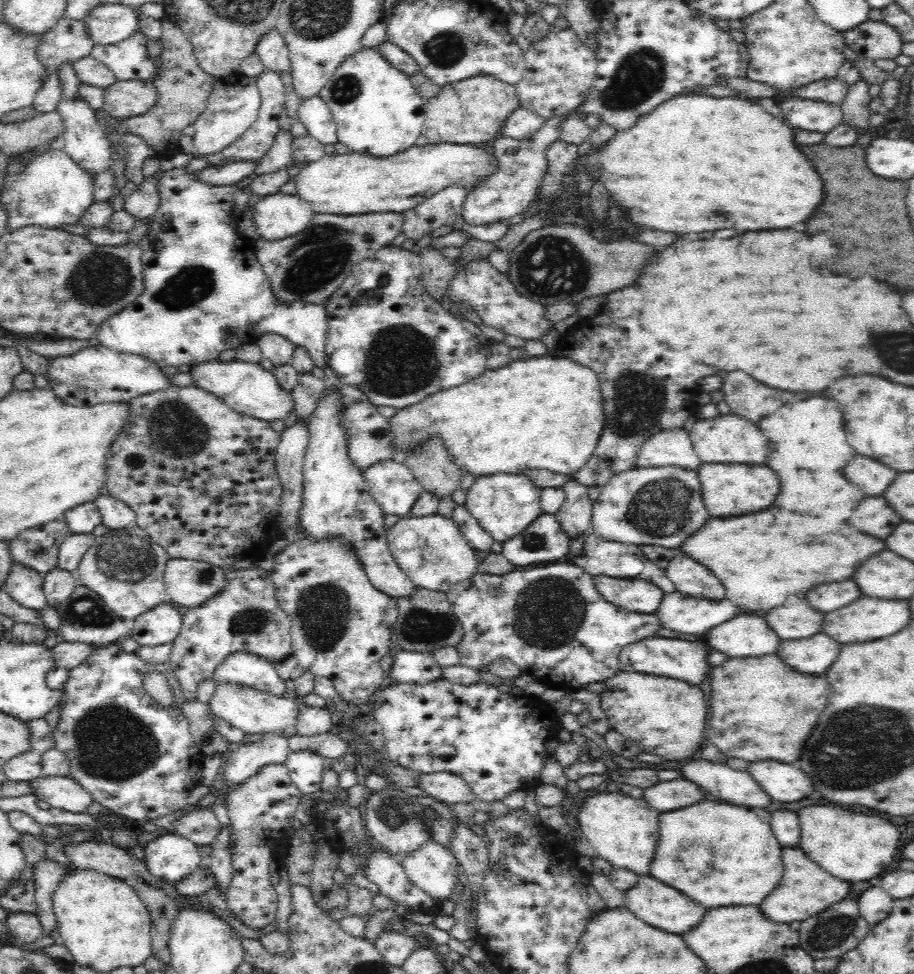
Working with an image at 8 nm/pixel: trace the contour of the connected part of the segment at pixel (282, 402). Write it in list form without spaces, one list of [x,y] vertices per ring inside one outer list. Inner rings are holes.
[[[208,360],[200,364],[190,365],[188,371],[192,384],[216,395],[222,399],[232,410],[247,414],[260,420],[272,422],[284,418],[292,408],[294,401],[291,393],[287,393],[278,385],[271,371],[265,370],[259,363],[242,362],[241,360],[221,361]]]

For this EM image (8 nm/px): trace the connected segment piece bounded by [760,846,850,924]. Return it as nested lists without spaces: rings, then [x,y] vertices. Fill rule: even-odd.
[[[799,846],[782,850],[782,864],[784,864],[784,876],[780,884],[760,904],[762,914],[772,922],[782,922],[782,924],[788,924],[794,920],[801,922],[822,912],[828,906],[844,900],[850,894],[848,882],[842,882],[840,878],[834,878],[828,872],[820,870],[814,862],[808,862],[808,858],[804,856],[804,851]]]

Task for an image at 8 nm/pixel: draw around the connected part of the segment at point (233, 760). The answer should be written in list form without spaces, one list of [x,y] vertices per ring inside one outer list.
[[[263,734],[234,746],[223,766],[226,786],[236,786],[269,765],[285,765],[288,759],[288,738]]]

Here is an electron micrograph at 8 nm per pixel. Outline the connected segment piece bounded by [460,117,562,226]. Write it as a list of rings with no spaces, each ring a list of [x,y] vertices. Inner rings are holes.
[[[562,117],[547,119],[530,139],[498,138],[494,145],[490,146],[498,160],[497,171],[480,186],[467,192],[460,212],[464,223],[472,226],[484,226],[494,224],[494,222],[506,222],[512,216],[522,214],[528,209],[532,200],[536,198],[538,186],[547,171],[544,150],[559,139],[560,120]]]

